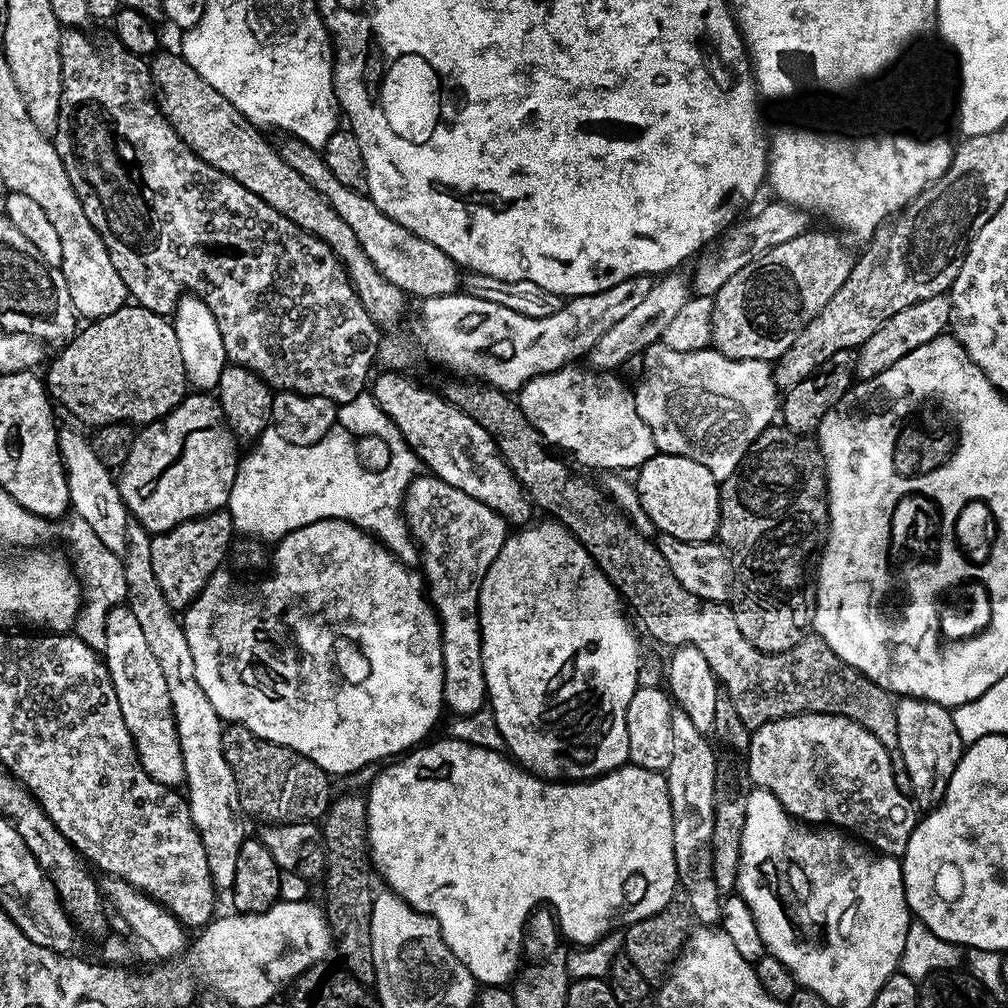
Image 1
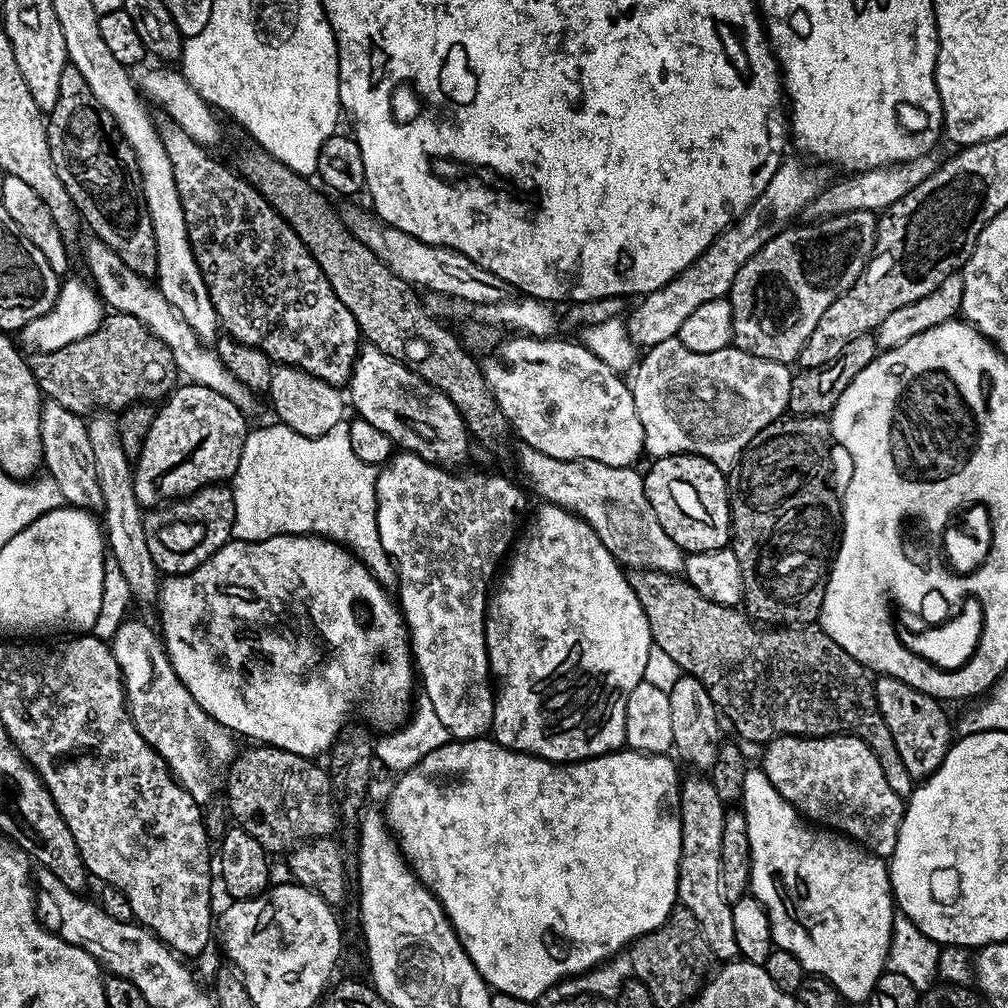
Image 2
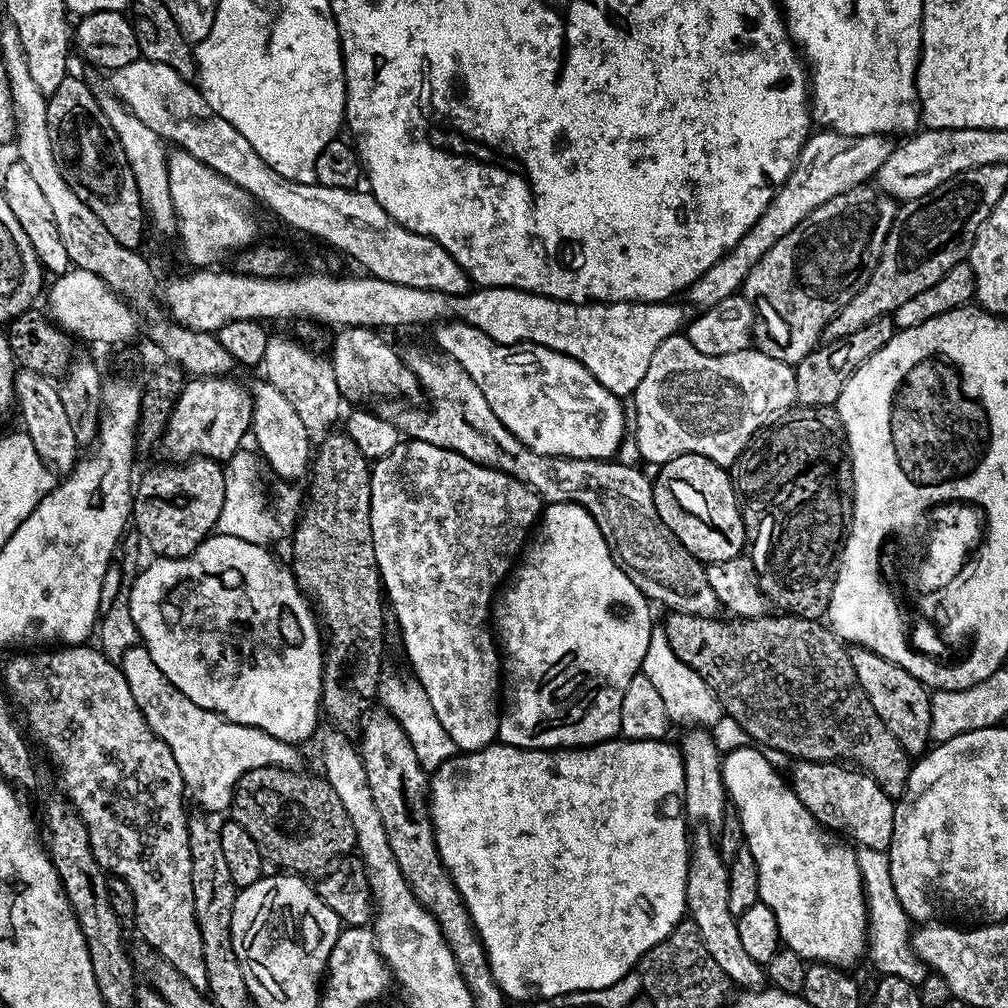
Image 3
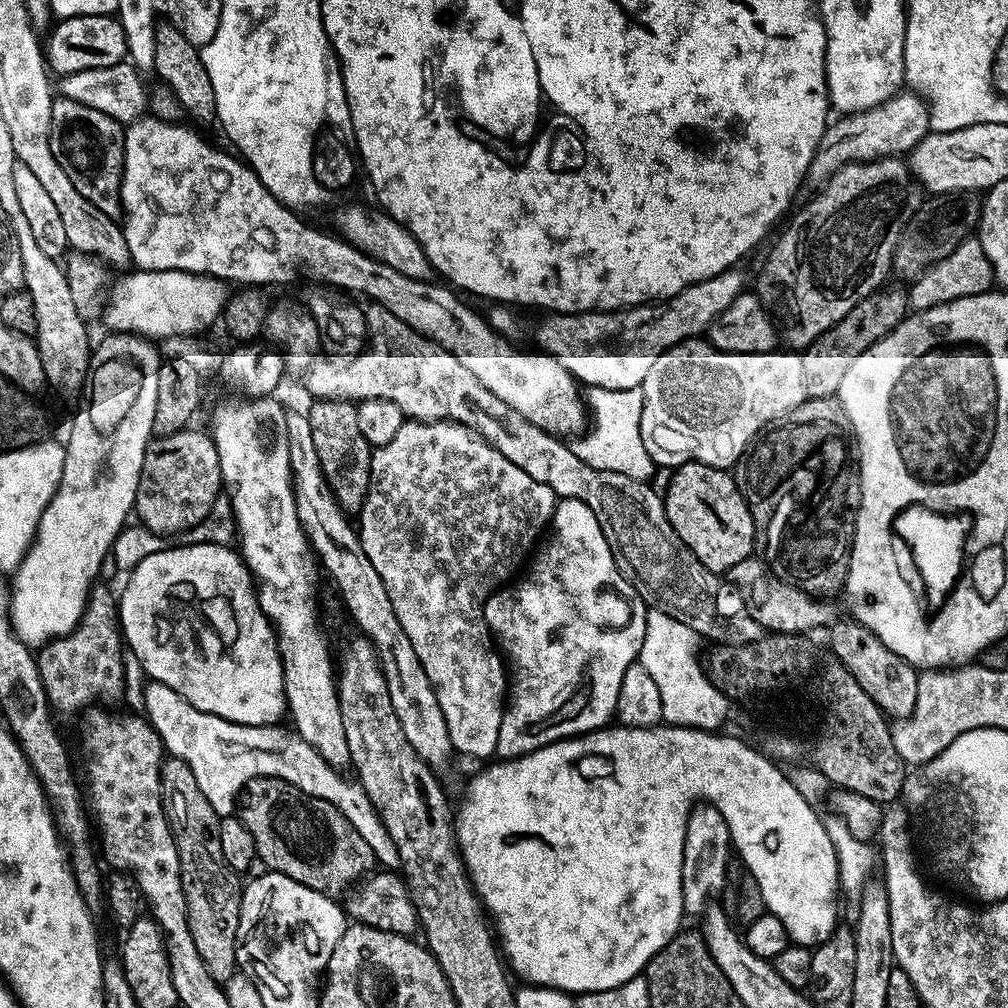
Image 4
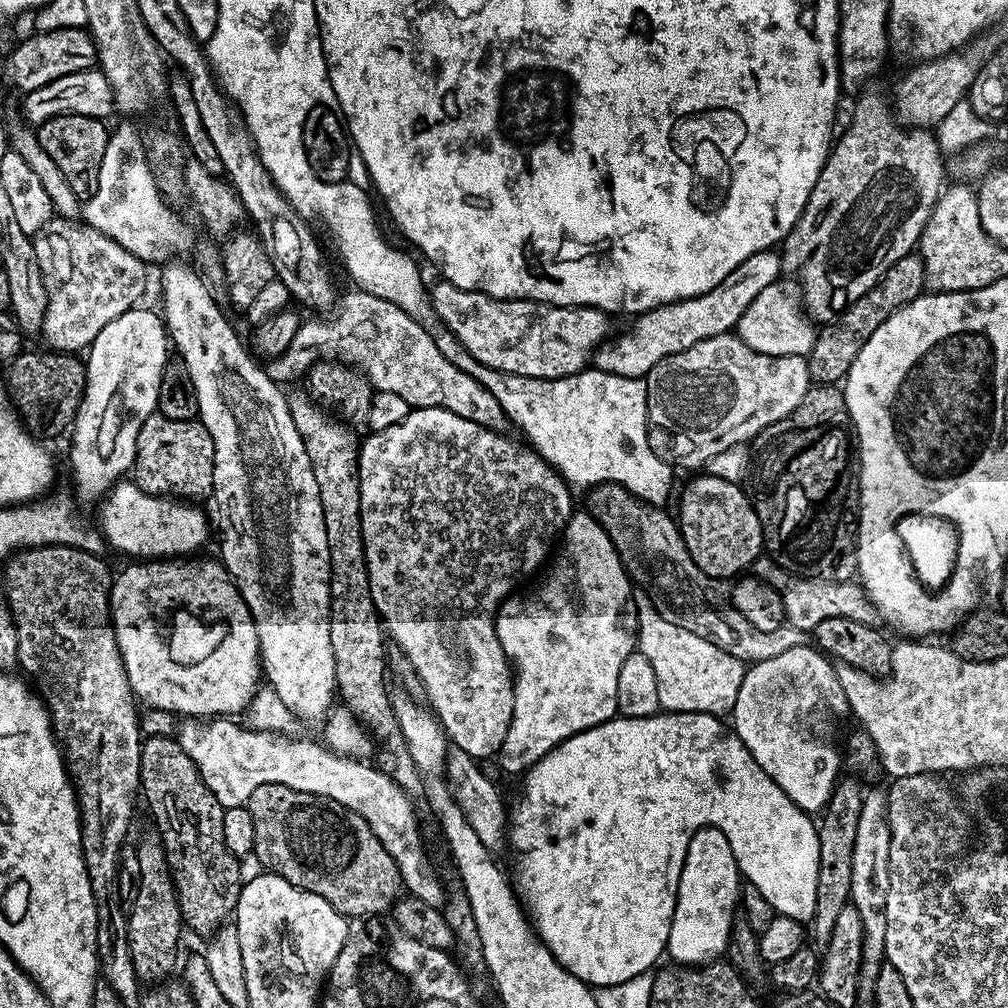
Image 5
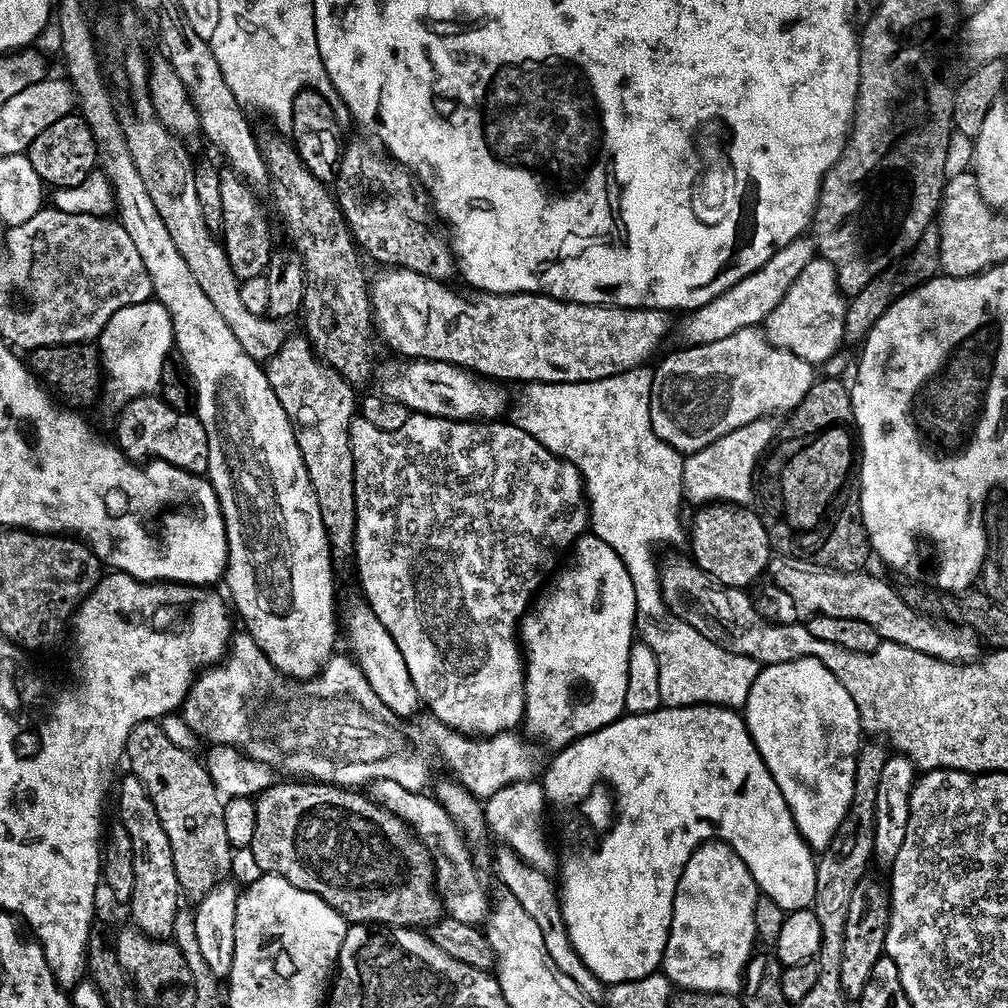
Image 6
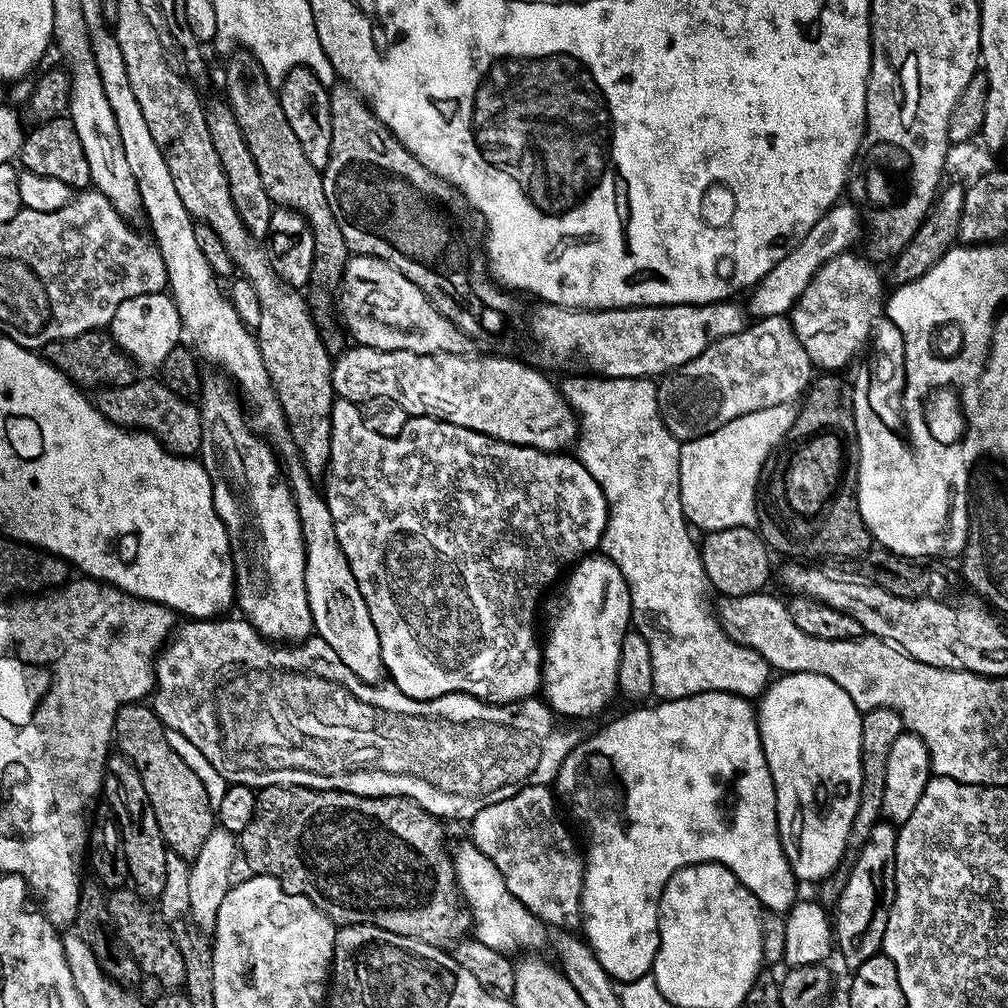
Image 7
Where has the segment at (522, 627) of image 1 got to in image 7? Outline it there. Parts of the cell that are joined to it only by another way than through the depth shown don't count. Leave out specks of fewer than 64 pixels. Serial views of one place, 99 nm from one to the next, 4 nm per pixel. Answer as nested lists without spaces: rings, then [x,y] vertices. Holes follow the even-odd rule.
[[[603,554],[577,560],[567,576],[564,589],[548,608],[548,641],[542,644],[542,696],[557,717],[596,716],[618,692],[618,654],[622,654],[622,638],[632,624],[630,590],[622,570]]]

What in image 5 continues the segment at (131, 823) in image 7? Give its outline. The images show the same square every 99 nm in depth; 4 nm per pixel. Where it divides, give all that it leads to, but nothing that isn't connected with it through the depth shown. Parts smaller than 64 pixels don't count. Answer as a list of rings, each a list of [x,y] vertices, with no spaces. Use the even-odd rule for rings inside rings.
[[[149,830],[140,841],[135,841],[134,847],[138,854],[140,881],[127,909],[130,958],[134,960],[134,970],[141,982],[163,982],[175,973],[172,972],[175,968],[177,971],[178,957],[181,955],[182,921],[176,884],[172,880],[168,859],[164,857],[164,844],[155,831]]]

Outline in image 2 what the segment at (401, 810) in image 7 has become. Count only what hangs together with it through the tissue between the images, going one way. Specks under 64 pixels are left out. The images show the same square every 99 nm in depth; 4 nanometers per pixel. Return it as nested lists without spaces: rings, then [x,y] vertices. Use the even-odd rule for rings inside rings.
[[[248,746],[245,752],[237,751],[228,772],[228,808],[235,823],[250,838],[258,838],[265,852],[284,854],[301,842],[311,842],[317,838],[328,838],[338,824],[338,804],[334,799],[332,779],[327,771],[315,763],[315,759],[290,754],[290,750],[271,746]]]

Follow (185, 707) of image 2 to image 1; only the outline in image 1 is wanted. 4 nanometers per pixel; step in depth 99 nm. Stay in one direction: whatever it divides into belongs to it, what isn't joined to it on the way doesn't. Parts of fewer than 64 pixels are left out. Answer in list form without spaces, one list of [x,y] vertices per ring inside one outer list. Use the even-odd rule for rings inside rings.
[[[127,606],[112,608],[106,618],[106,646],[102,649],[102,659],[108,665],[108,674],[112,679],[114,694],[118,696],[118,706],[126,724],[126,730],[132,735],[136,752],[140,756],[140,765],[159,784],[179,789],[184,784],[184,767],[180,743],[176,733],[176,719],[172,713],[170,694],[166,690],[166,678],[158,658],[142,634],[142,626],[136,615]]]

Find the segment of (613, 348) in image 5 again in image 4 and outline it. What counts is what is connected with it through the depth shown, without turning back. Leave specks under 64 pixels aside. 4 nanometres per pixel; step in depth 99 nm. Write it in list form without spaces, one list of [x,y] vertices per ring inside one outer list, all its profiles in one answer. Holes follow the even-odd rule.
[[[739,267],[727,268],[720,276],[692,284],[664,302],[622,308],[610,312],[548,314],[536,332],[541,353],[552,356],[575,376],[581,385],[606,390],[630,390],[641,387],[650,374],[650,366],[666,350],[685,340],[699,337],[734,298],[745,291]]]

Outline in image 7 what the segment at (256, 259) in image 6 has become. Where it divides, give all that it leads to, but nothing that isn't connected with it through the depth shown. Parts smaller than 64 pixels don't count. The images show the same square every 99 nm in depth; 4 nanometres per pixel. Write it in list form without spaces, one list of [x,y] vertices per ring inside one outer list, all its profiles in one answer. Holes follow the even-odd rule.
[[[227,103],[208,104],[206,122],[210,130],[210,142],[214,142],[214,151],[222,162],[222,170],[226,174],[226,182],[230,186],[230,198],[234,198],[234,210],[238,210],[238,218],[257,238],[267,237],[268,223],[274,207],[270,194],[266,194],[266,186],[262,186],[262,174],[258,174],[258,166],[254,162],[254,154],[250,154],[250,146],[246,146],[246,138],[242,138],[242,130],[234,118]]]

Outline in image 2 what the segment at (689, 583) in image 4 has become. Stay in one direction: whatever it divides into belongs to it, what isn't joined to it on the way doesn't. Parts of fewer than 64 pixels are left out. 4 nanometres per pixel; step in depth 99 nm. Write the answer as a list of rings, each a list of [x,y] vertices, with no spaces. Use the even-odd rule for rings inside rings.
[[[602,462],[584,464],[584,472],[588,472],[584,492],[552,492],[552,496],[556,496],[556,504],[560,507],[586,521],[598,534],[602,546],[606,546],[616,563],[625,569],[649,568],[655,572],[683,573],[686,553],[666,530],[662,530],[662,522],[658,522],[650,498],[646,498],[643,475],[636,470],[632,466],[619,468]]]

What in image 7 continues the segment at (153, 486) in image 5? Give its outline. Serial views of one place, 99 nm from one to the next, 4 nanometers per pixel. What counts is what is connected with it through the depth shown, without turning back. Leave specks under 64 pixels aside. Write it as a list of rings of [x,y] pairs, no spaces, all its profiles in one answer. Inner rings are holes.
[[[138,378],[130,386],[100,388],[95,393],[94,403],[100,413],[112,424],[129,430],[148,432],[177,456],[195,457],[202,442],[202,422],[199,407],[192,400],[184,400],[170,390],[159,378]]]

